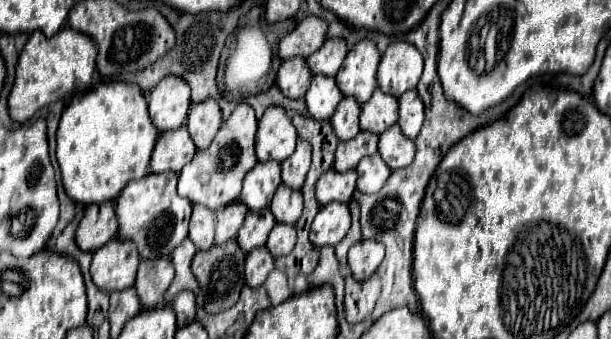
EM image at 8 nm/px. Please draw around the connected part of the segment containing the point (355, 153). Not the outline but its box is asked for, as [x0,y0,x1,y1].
[334,131,378,171]

